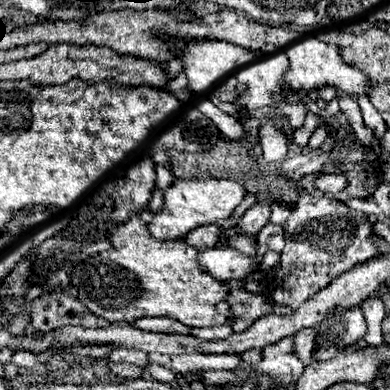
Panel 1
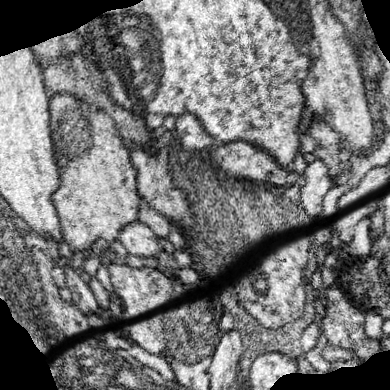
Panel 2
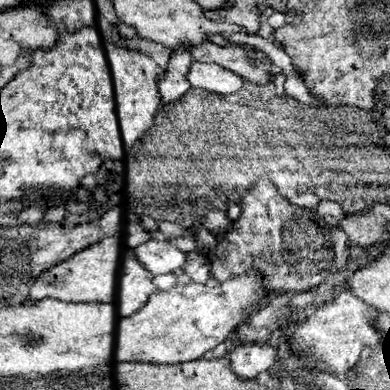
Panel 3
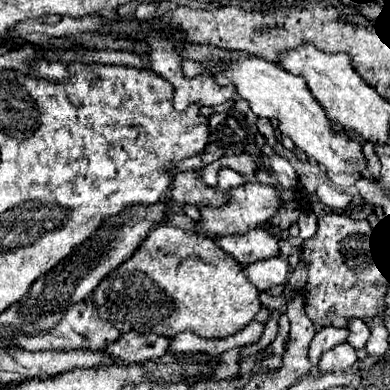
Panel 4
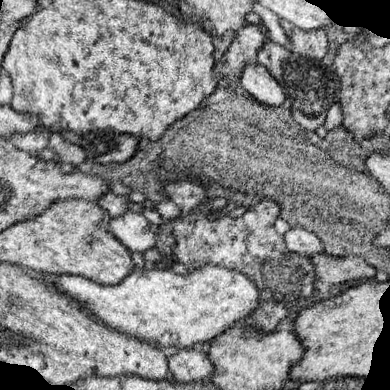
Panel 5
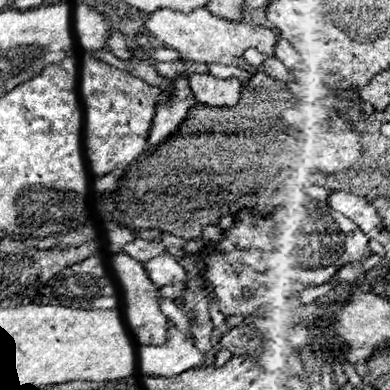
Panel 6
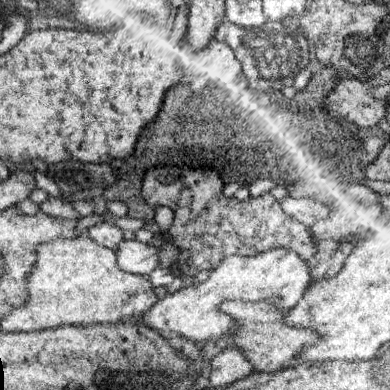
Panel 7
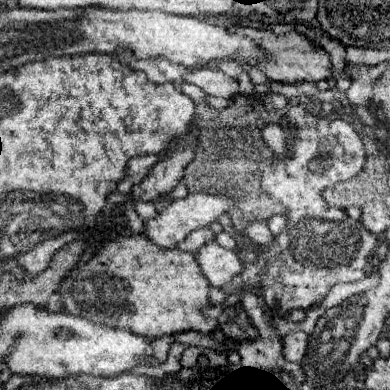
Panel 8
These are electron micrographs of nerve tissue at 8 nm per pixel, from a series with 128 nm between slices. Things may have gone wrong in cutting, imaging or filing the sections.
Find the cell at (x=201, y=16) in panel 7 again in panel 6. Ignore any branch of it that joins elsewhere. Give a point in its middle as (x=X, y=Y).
(x=168, y=117)

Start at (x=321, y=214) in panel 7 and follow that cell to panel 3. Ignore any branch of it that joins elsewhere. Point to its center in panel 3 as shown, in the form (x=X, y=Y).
(x=330, y=212)

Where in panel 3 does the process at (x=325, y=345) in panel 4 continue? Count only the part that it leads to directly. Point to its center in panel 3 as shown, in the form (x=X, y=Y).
(x=250, y=359)

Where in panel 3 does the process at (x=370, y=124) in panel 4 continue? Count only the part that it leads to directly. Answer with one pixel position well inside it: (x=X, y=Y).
(x=175, y=18)

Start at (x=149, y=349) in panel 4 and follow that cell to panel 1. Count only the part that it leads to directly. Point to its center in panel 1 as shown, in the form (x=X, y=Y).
(x=160, y=325)

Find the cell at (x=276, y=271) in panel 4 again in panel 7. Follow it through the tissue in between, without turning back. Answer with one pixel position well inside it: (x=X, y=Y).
(x=135, y=258)

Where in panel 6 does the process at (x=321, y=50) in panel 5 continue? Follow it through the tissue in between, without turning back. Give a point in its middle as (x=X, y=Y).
(x=229, y=2)

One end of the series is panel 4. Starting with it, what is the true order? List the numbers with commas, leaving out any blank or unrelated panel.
4, 1, 8, 2, 6, 3, 5, 7

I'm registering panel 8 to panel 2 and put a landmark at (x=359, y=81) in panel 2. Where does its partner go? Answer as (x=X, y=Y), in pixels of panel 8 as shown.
(x=134, y=5)

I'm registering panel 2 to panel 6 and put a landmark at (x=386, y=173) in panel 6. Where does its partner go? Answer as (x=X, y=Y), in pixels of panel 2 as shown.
(x=266, y=356)

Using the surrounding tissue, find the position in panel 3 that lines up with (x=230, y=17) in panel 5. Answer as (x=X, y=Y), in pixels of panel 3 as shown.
(x=159, y=21)

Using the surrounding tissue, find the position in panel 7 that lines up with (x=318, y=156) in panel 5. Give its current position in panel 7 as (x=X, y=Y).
(x=296, y=113)

